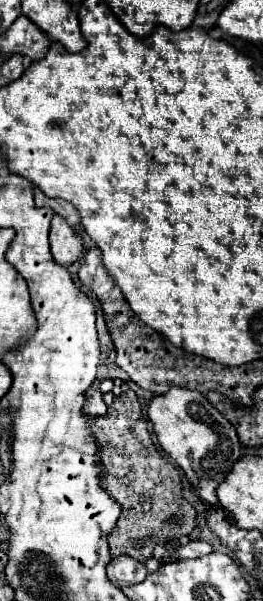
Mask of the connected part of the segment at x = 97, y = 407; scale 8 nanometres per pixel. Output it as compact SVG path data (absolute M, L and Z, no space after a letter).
M90 389L86 393L86 405L84 405L84 413L86 415L106 415L108 407L102 399L102 393L98 389Z

